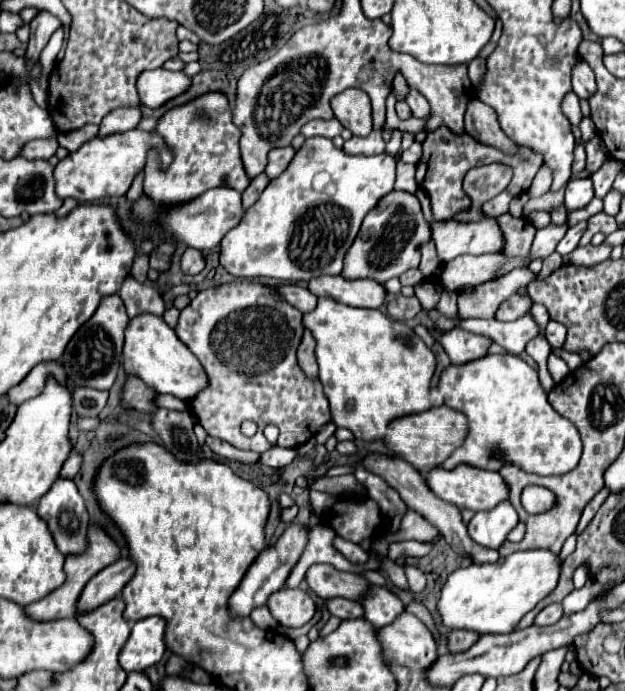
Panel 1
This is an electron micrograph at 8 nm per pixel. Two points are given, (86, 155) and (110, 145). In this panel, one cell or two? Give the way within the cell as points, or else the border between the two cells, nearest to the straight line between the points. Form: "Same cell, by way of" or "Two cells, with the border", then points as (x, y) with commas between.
Same cell, by way of (98, 156)

